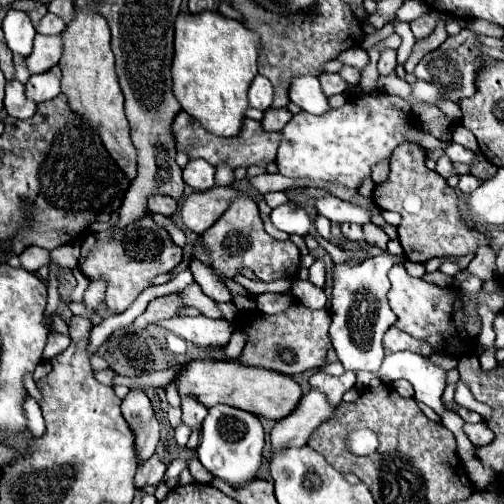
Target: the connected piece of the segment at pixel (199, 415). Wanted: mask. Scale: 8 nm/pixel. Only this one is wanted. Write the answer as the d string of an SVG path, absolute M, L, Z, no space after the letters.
M184 397L182 399L182 421L194 431L194 429L200 429L202 427L202 421L206 417L208 409L198 403L194 397Z

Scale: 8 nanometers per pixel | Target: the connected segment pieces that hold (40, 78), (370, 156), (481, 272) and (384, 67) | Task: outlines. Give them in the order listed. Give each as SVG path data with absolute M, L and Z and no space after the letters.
M58 65L54 69L48 69L46 73L32 75L26 83L26 97L40 103L40 101L48 101L48 99L60 95L60 77L62 77L62 73L60 73Z
M416 79L410 85L410 99L388 95L382 91L360 93L360 97L350 97L342 107L330 109L324 115L312 115L306 111L296 113L290 123L282 127L282 141L278 145L276 165L282 175L311 181L313 188L326 185L342 185L346 189L358 189L364 179L370 177L372 165L388 159L392 151L408 143L408 129L416 127L412 123L412 103L438 105L444 95L436 85Z
M488 246L478 248L474 259L469 263L467 271L486 281L497 275L496 254Z
M384 47L384 49L380 51L380 59L378 59L378 71L380 71L380 75L392 73L394 67L396 67L396 51Z

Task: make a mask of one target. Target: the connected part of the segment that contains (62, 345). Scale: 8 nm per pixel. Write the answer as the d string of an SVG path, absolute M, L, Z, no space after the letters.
M51 331L48 335L47 343L43 351L42 359L51 360L56 355L62 353L70 344L69 335L62 335Z

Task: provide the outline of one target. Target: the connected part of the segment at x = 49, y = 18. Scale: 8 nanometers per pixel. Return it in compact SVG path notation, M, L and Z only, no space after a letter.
M46 13L46 17L42 17L42 21L38 21L38 25L34 29L36 29L36 33L42 33L42 35L58 35L66 29L66 25L60 17Z

